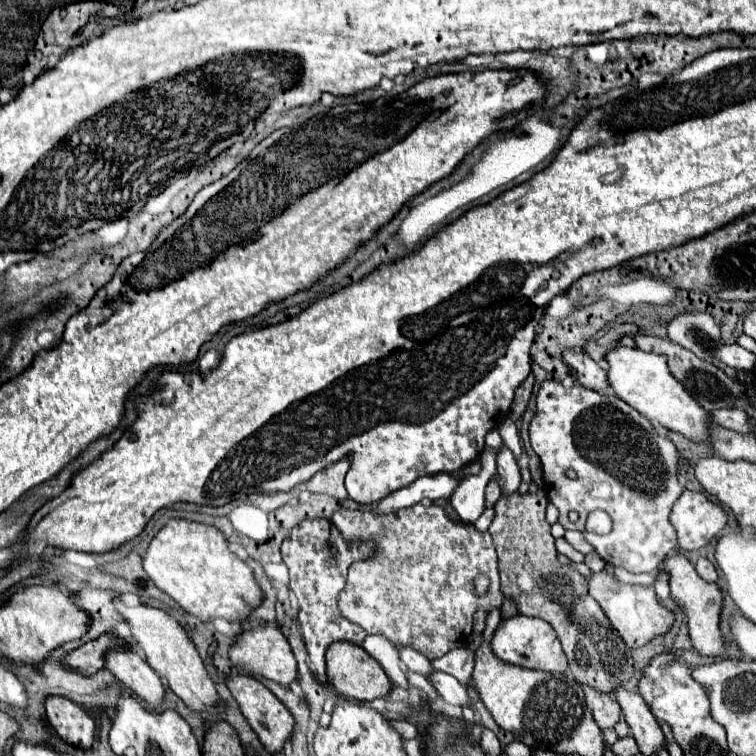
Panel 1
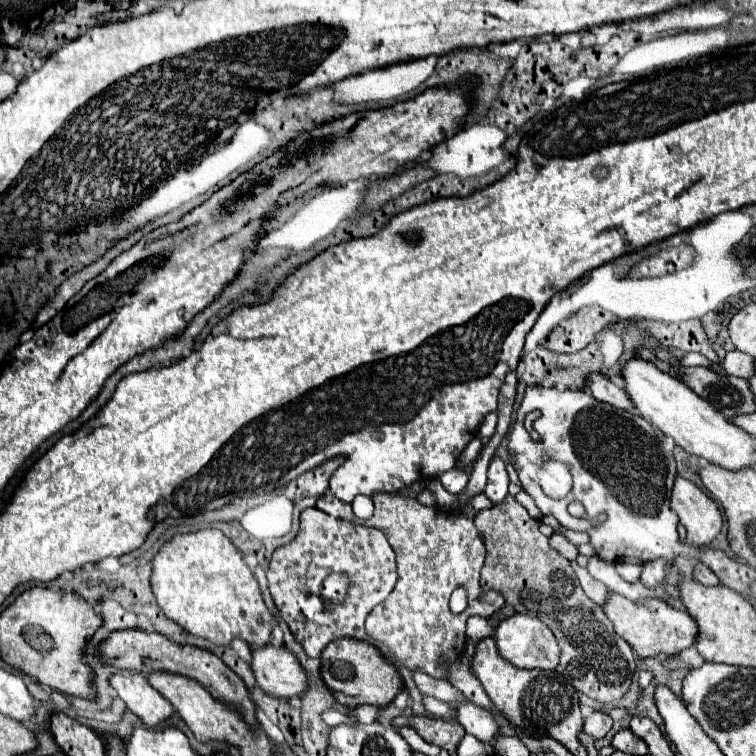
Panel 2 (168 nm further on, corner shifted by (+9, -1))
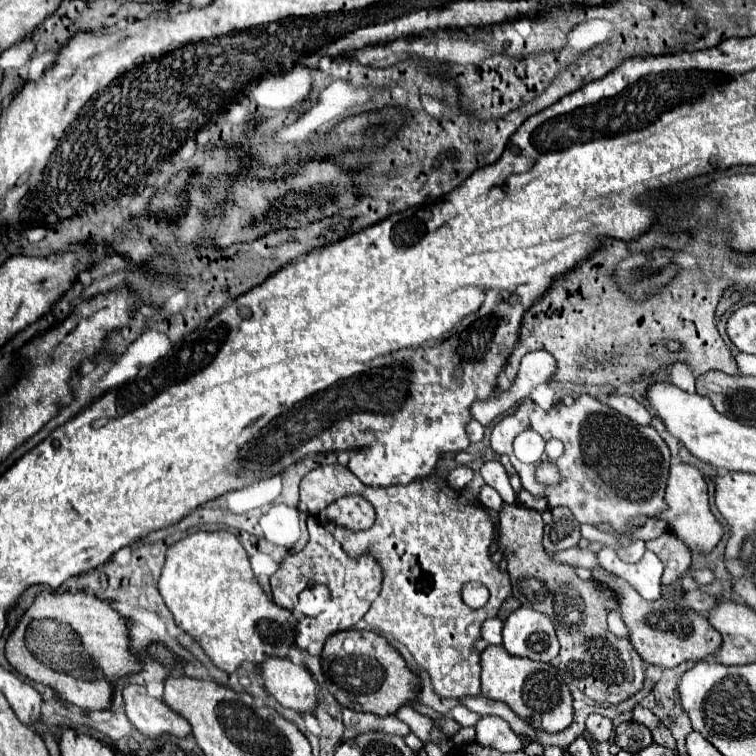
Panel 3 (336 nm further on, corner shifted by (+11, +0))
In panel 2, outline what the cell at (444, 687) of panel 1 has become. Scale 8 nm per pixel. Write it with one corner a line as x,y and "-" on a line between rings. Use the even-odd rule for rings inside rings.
463,700
457,706
457,722
465,728
467,734
475,736
479,742
493,744
495,738
501,734
499,724
495,722
495,716
491,712
471,704
469,700

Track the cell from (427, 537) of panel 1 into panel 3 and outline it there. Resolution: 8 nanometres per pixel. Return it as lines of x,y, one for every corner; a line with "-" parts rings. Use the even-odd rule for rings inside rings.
329,465
329,467
317,467
305,479
301,481
301,503
299,509
317,515
321,509
325,509
329,503
347,497
347,495
359,495
367,499
375,509
375,523
367,531
339,531
341,537
339,543
345,547
349,555
359,553
373,553
379,555
379,563
383,567
383,587
371,609
365,613
365,621
371,625
377,633
391,633
397,641
401,641
411,655
415,657
417,665
425,669
431,677
433,691
441,697
457,697
457,695
477,695
479,693
479,653
473,649
473,643
481,637
479,629
481,623
489,617
495,617
503,601
511,595
511,581
507,571
501,571
499,565
489,561
489,547
493,541
495,527
481,503
477,501
477,495
473,495
469,489
451,489
447,487
447,481
443,477
429,475
421,481
413,481
409,485
393,485
393,487
369,487
361,483
349,469
-
477,581
483,583
491,599
481,609
471,609
461,599
461,591
465,583

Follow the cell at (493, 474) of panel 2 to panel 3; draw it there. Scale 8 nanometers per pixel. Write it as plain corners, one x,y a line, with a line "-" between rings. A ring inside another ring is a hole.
485,461
481,467
481,477
489,487
493,487
505,503
517,503
517,495
509,485
509,477
499,461

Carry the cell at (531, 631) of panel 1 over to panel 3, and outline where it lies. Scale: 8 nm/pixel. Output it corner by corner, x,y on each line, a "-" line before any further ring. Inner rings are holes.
519,607
503,625
503,647
515,657
551,663
559,653
553,621
535,609

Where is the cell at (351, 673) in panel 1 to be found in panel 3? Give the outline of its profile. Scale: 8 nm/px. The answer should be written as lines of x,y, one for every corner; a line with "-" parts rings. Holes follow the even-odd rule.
347,629
333,633
321,653
327,689
341,707
353,711
367,711
375,715
391,715
419,693
419,679
407,669
399,651
395,651
385,637
373,631

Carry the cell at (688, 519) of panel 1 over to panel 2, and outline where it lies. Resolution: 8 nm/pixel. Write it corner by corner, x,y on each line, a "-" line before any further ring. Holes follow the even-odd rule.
681,476
675,480
673,486
671,510
687,528
689,544
707,546
723,526
717,504
699,486

